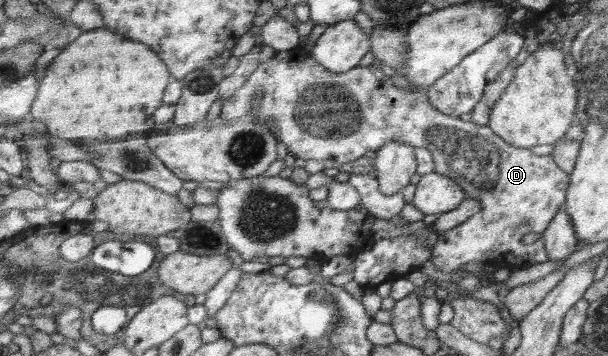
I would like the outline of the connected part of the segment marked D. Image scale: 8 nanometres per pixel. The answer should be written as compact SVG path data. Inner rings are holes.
M303 50L278 52L271 59L261 62L243 87L224 103L221 116L228 121L234 121L250 114L259 119L257 122L268 127L276 125L278 138L295 157L315 159L326 168L342 167L348 161L356 161L360 157L376 153L392 141L429 149L434 156L435 172L456 180L467 192L467 197L473 197L483 207L470 219L438 237L430 260L440 271L468 272L461 271L460 267L474 261L484 266L505 267L513 273L515 270L551 259L545 248L544 237L526 245L524 235L546 233L552 218L559 213L560 206L565 202L570 175L555 162L551 154L535 155L530 149L506 143L489 125L481 126L472 120L463 120L441 112L432 105L426 91L416 93L396 87L390 71L386 68L358 66L346 73L333 72L316 61L311 53ZM258 92L264 92L264 95L260 101L260 109L255 112L254 100Z

